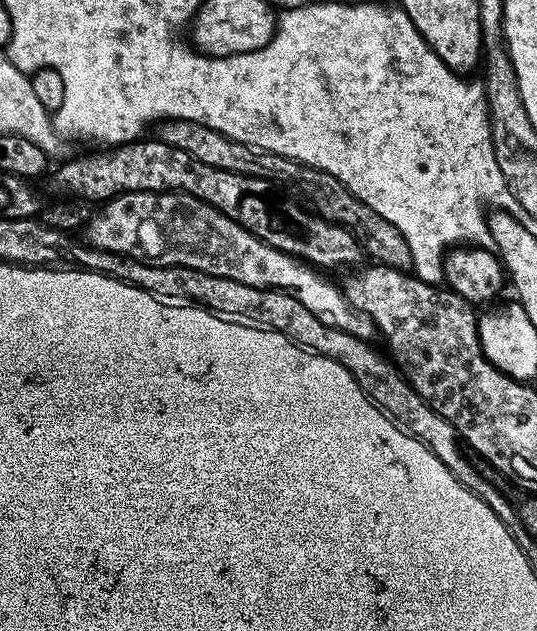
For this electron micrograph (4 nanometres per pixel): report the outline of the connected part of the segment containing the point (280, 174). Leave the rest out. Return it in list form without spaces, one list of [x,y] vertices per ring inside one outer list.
[[[261,153],[259,154],[257,174],[263,179],[273,180],[278,185],[285,185],[289,178],[293,178],[301,186],[302,193],[310,199],[308,202],[322,217],[332,219],[334,223],[339,223],[348,231],[353,232],[362,252],[368,258],[369,255],[373,258],[370,260],[376,261],[382,267],[393,267],[396,271],[408,272],[412,268],[411,249],[407,245],[403,233],[399,233],[399,229],[395,229],[395,225],[391,225],[391,221],[379,217],[379,213],[375,213],[375,209],[371,209],[371,205],[367,205],[359,197],[352,195],[341,182],[335,177],[331,177],[331,173],[323,173],[313,167],[303,167],[300,163],[284,159],[281,155]]]

